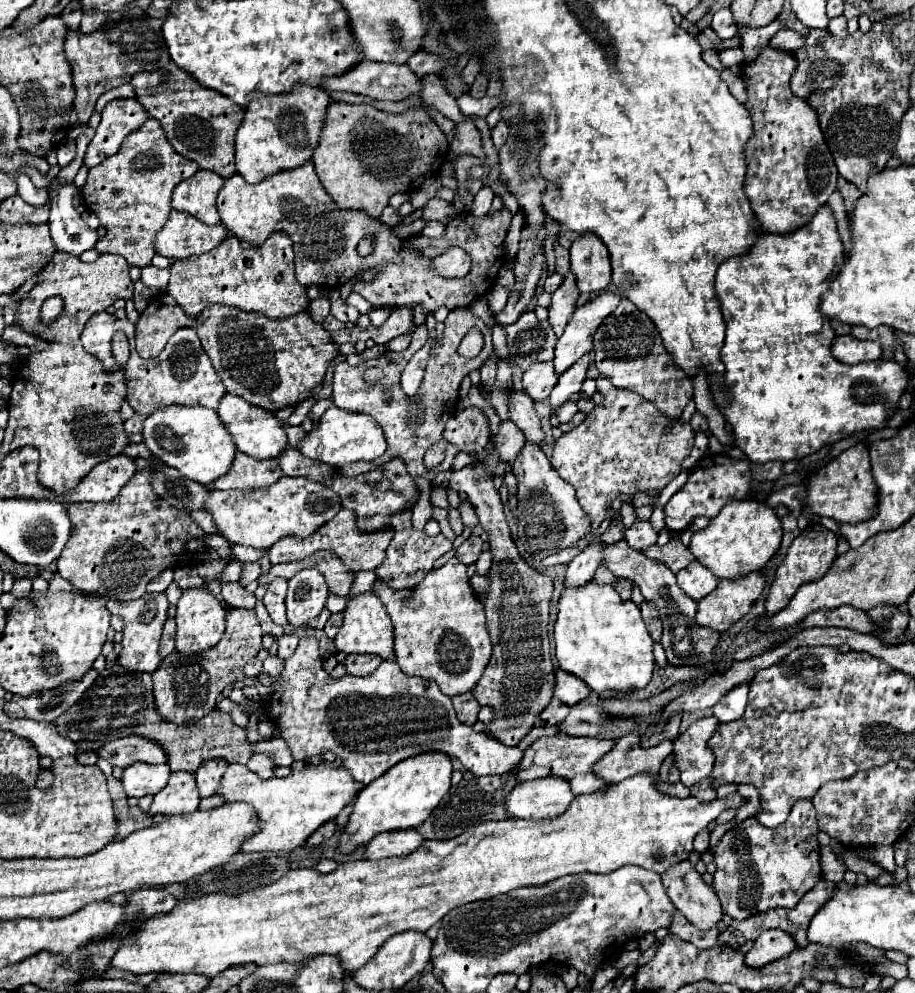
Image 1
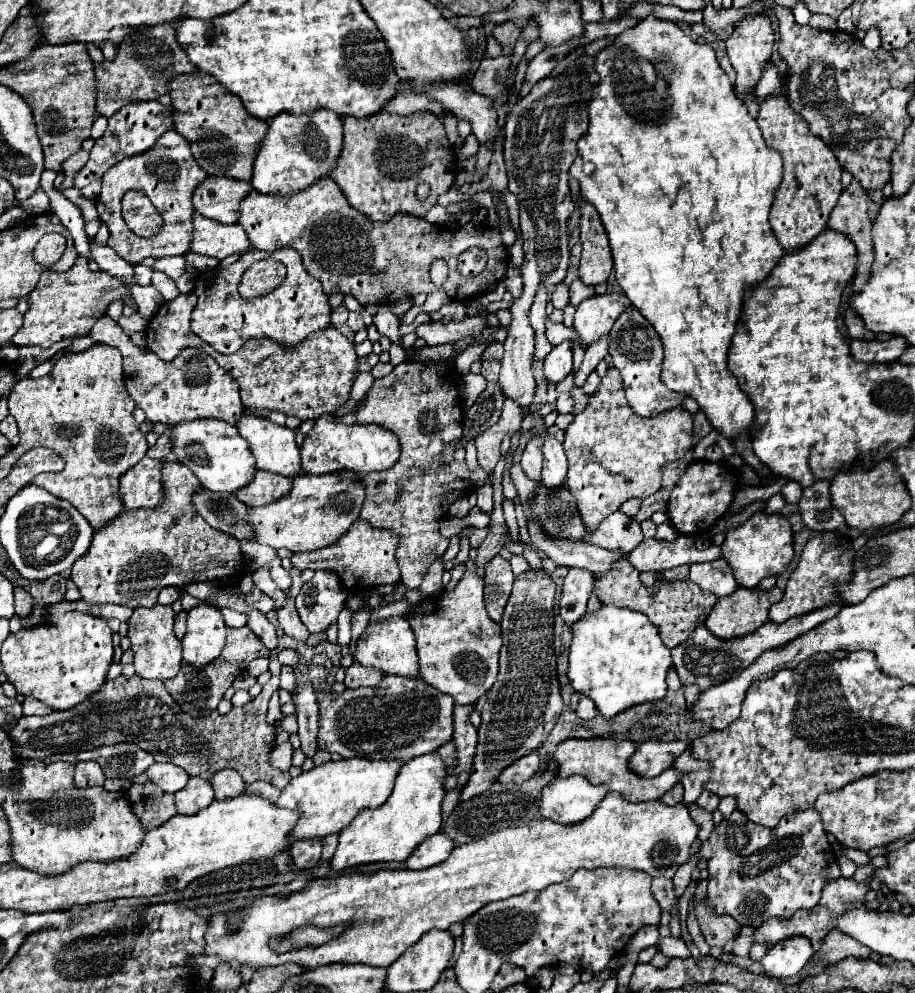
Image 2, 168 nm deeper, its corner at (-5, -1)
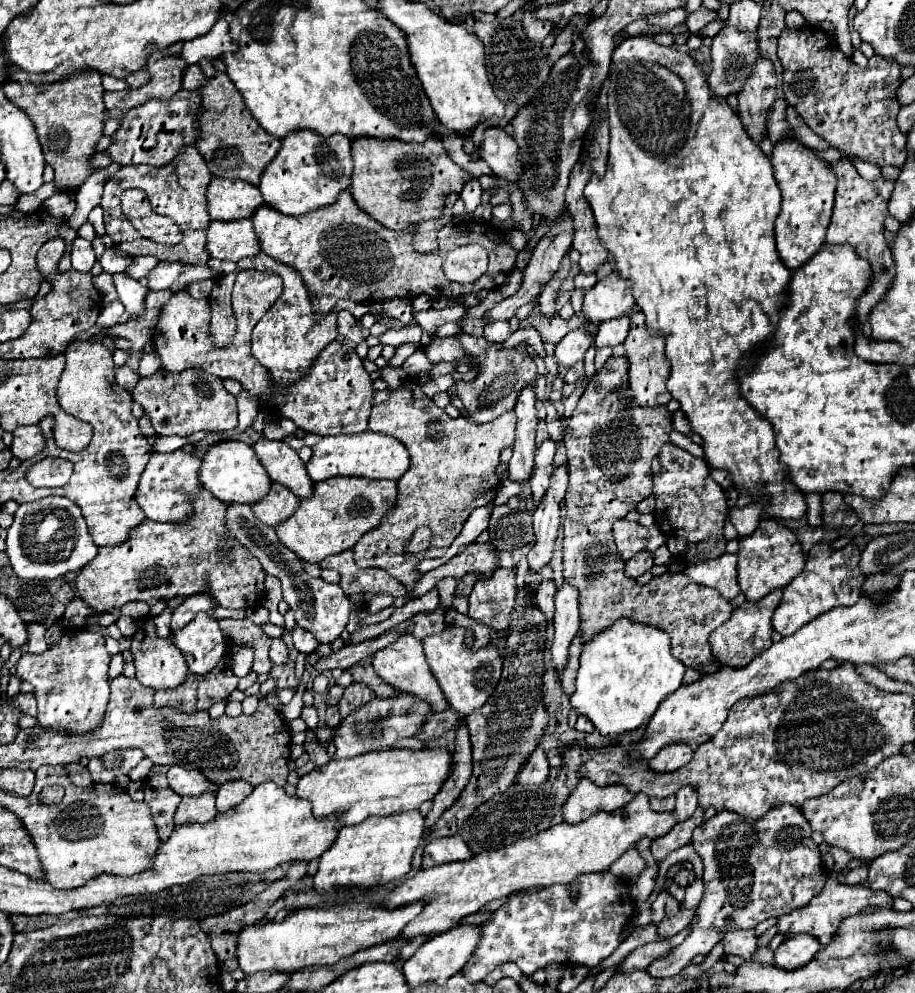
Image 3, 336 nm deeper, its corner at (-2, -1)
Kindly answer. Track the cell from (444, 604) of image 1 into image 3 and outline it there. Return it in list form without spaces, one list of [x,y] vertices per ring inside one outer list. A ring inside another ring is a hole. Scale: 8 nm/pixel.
[[[447,625],[443,633],[427,635],[425,639],[421,639],[421,643],[431,673],[441,685],[441,691],[451,709],[467,717],[473,709],[481,707],[489,699],[489,695],[497,685],[497,679],[501,677],[501,655],[497,647],[487,645],[477,651],[473,651],[473,647],[465,647],[465,629],[457,625]]]

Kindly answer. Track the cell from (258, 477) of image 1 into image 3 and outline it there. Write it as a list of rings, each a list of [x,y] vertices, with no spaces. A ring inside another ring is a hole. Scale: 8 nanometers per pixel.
[[[273,481],[269,493],[257,503],[253,503],[251,509],[259,521],[273,527],[275,523],[281,523],[281,519],[287,519],[289,515],[293,515],[293,511],[297,509],[297,503],[299,503],[297,495],[293,495],[285,485]]]

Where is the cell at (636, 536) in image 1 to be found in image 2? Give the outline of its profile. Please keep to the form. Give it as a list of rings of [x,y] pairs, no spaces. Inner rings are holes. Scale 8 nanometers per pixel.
[[[680,535],[678,543],[670,541],[656,541],[656,539],[644,539],[630,555],[628,561],[634,565],[636,571],[664,571],[678,565],[692,565],[702,561],[714,561],[722,557],[720,547],[712,545],[708,549],[696,549],[692,535]]]

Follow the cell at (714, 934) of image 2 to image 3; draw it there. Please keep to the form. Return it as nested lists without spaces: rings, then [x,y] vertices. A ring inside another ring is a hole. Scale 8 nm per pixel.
[[[729,929],[721,939],[725,955],[735,953],[743,959],[749,959],[753,951],[757,949],[757,935],[755,931],[741,931],[741,929]]]

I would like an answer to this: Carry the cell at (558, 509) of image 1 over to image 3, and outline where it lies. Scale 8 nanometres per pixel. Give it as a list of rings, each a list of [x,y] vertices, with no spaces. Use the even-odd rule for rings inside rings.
[[[617,519],[613,525],[613,537],[623,561],[631,559],[637,551],[655,551],[667,541],[661,529],[647,529],[637,521]]]

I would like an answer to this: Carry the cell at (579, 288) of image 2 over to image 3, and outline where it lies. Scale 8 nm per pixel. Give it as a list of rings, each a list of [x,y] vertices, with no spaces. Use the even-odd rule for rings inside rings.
[[[579,273],[579,275],[575,277],[575,289],[589,291],[595,283],[597,283],[597,277],[595,277],[595,275],[585,275],[585,273]]]

